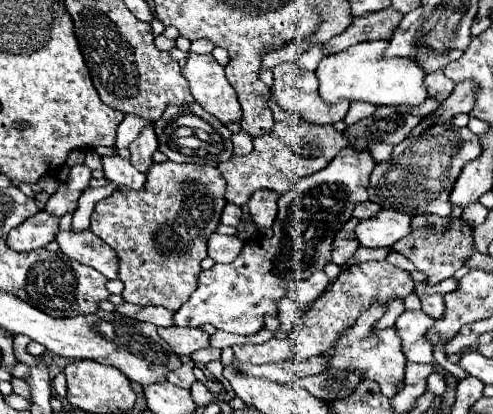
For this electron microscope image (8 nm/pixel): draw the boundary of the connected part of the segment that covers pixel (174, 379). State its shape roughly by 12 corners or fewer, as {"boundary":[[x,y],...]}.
{"boundary":[[193,361],[169,373],[169,381],[189,389],[197,379]]}

